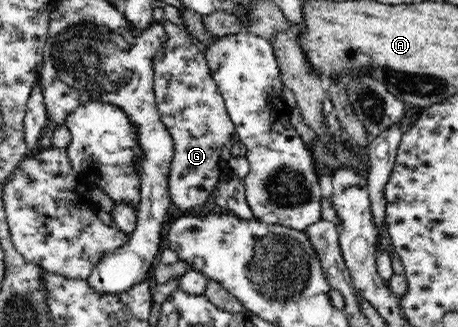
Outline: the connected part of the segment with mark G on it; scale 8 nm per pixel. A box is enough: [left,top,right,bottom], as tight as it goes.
[152,20,236,211]

